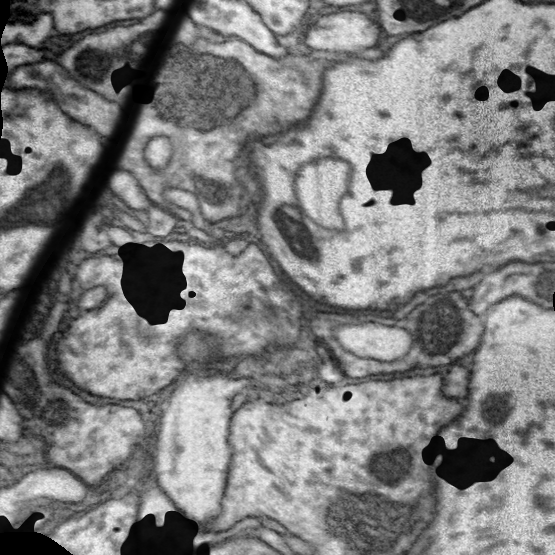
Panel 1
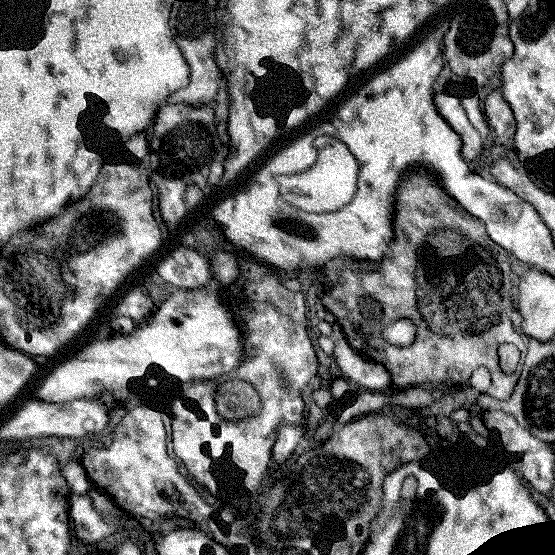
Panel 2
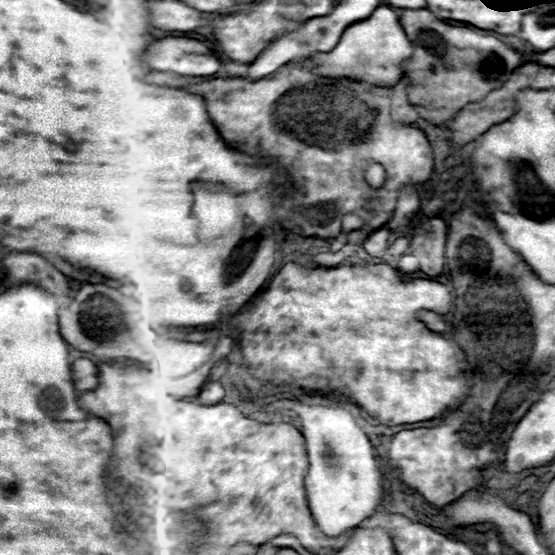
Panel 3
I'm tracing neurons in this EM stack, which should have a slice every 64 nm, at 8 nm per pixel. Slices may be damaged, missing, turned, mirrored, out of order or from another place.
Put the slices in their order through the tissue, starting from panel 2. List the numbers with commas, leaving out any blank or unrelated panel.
2, 1, 3

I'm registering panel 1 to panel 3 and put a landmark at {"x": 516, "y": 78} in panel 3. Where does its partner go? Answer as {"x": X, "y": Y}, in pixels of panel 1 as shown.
{"x": 63, "y": 76}

